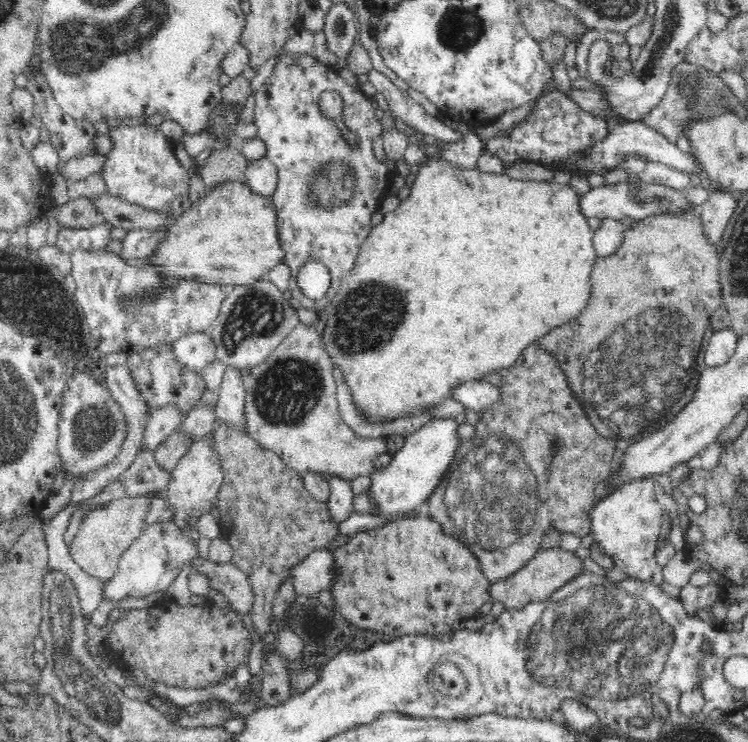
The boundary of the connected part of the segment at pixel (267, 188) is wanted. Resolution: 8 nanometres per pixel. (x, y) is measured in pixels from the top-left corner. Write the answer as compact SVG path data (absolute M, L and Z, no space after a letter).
M265 156L247 161L242 179L252 187L255 194L271 197L277 189L277 166Z

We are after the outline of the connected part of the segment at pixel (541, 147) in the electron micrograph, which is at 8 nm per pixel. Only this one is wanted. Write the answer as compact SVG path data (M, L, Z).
M558 58L551 69L553 80L559 89L540 98L533 110L525 116L526 120L522 120L522 122L518 122L518 126L510 128L509 137L504 137L504 131L500 131L496 136L492 136L492 138L483 142L483 152L504 160L504 163L527 160L555 169L554 166L564 162L568 156L580 154L588 144L592 144L596 140L602 140L608 134L608 124L604 119L581 109L571 98L568 99L566 93L563 92L565 89L570 89L572 85L563 58Z

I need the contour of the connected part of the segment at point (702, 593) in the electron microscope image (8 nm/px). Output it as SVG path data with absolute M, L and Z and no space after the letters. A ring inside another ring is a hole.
M710 582L705 587L696 587L688 583L681 588L679 599L688 617L697 617L695 614L698 610L709 611L716 600L726 600L725 596L722 586L716 583Z

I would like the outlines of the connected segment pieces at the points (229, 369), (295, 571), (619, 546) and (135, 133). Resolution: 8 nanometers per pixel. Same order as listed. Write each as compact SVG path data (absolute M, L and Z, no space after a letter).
M226 365L218 393L219 401L214 406L215 416L245 433L245 384L240 368Z
M323 549L311 552L307 557L288 568L287 578L292 581L300 597L318 596L320 591L330 591L332 586L332 553Z
M651 478L635 479L600 494L594 506L589 508L590 531L594 542L606 553L616 568L630 579L640 579L660 585L663 568L656 560L656 544L662 528L664 506L670 498L660 484Z
M158 124L116 125L116 128L111 128L109 137L114 148L104 155L104 164L100 170L106 182L106 193L146 210L176 217L182 216L192 207L188 172L176 159L172 142L160 131Z

